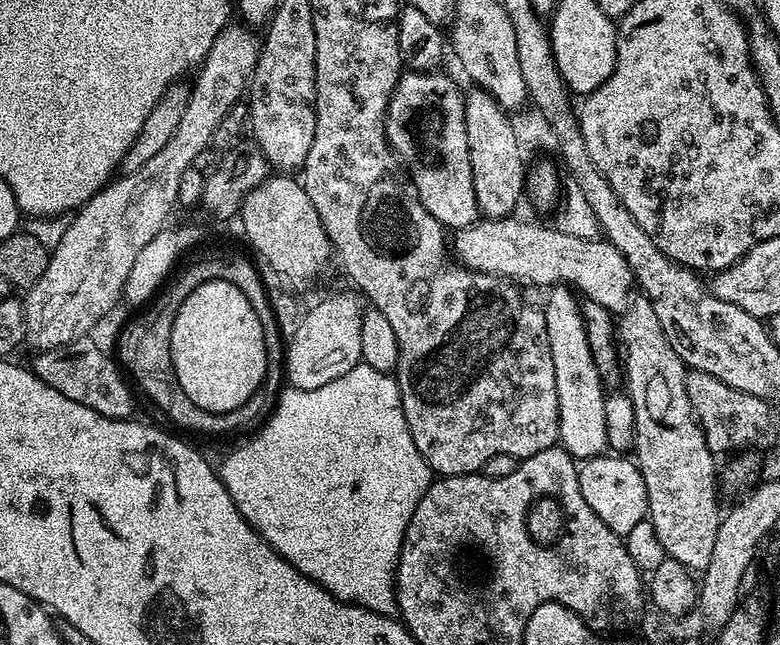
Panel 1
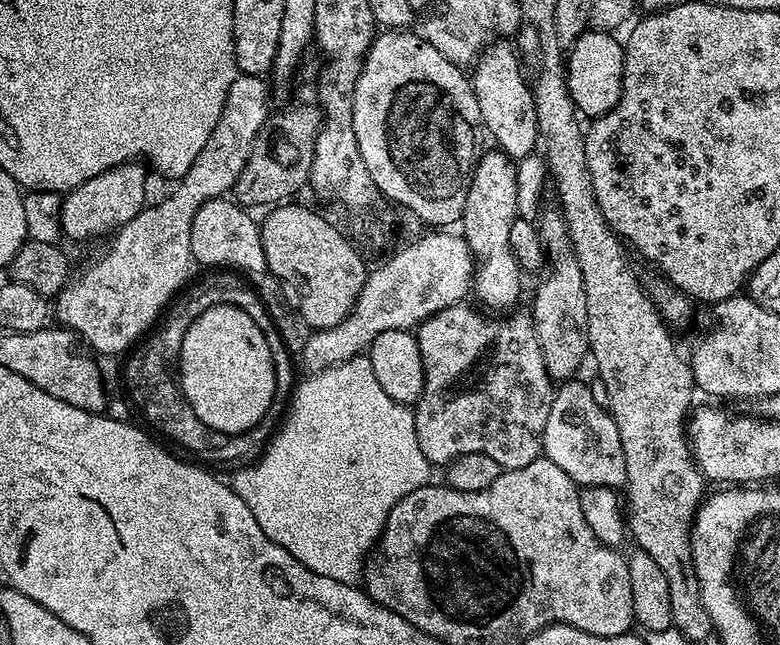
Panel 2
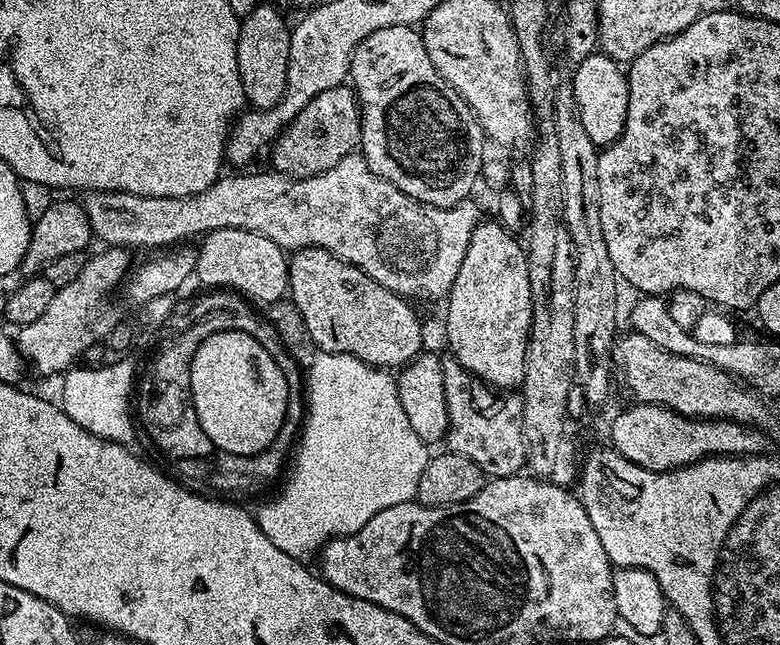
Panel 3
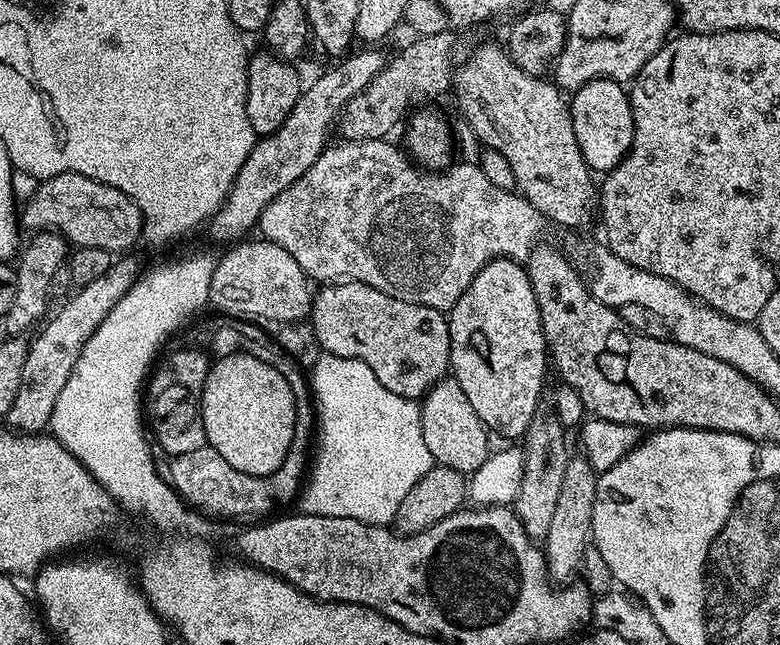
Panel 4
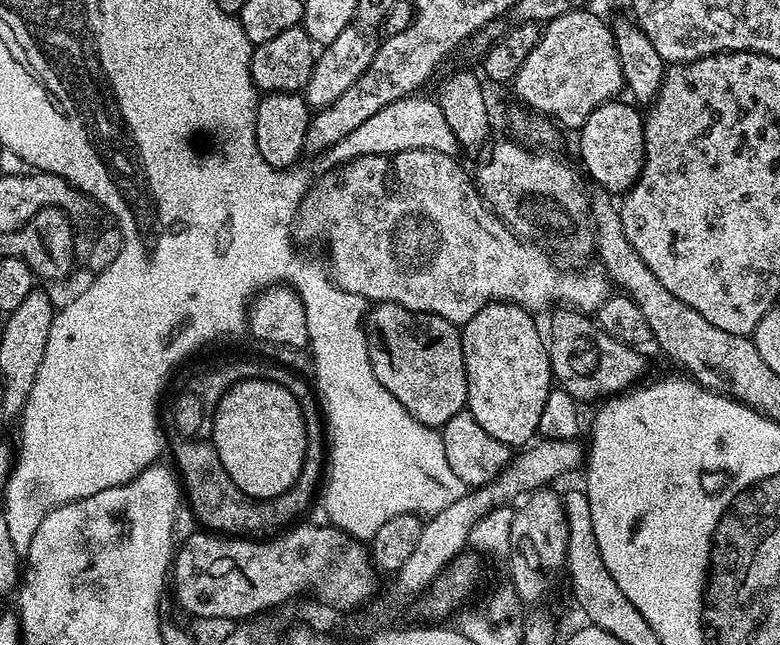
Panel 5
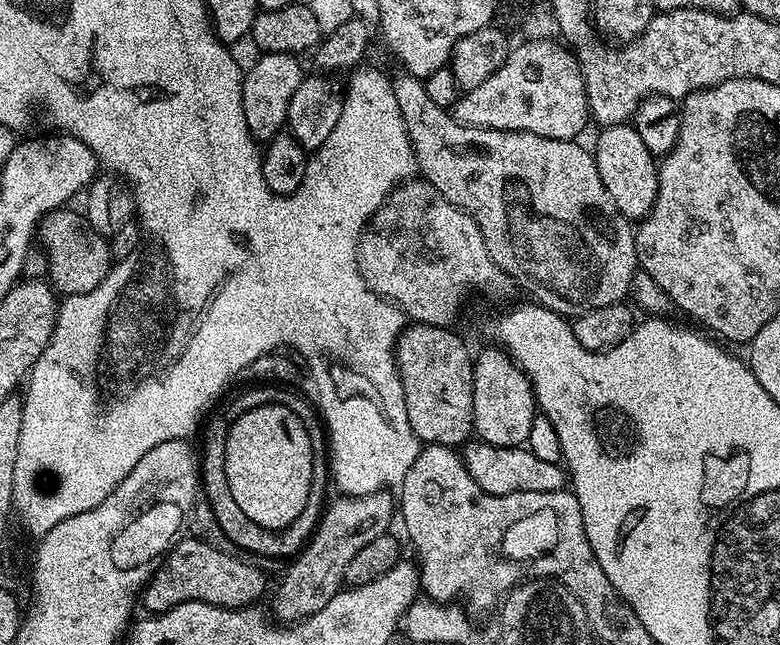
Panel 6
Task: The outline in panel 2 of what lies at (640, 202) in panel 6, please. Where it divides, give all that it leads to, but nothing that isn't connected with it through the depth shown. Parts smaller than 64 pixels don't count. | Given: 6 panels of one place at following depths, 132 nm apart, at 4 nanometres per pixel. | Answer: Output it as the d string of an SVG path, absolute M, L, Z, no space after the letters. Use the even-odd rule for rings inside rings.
M589 30L583 32L566 52L566 75L568 77L568 93L572 99L572 105L581 117L595 118L606 114L618 102L622 94L622 82L624 81L624 44L616 41L611 31Z

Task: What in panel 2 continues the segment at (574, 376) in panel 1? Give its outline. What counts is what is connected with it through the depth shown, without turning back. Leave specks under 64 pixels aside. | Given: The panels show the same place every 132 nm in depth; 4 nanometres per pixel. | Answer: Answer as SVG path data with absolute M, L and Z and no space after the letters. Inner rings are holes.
M580 378L563 381L553 391L550 418L546 418L542 452L546 459L554 462L554 466L562 466L562 470L570 474L570 478L577 486L606 487L616 490L624 484L626 458L622 454L622 438L618 438L618 426L611 412L594 400L589 385L584 380L580 381Z

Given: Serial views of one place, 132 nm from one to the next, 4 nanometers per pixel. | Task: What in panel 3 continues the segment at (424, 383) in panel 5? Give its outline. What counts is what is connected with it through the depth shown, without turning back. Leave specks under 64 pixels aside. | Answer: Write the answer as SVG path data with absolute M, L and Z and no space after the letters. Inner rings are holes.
M297 248L287 257L290 299L302 314L310 336L319 351L358 358L369 368L399 370L420 355L424 344L424 328L409 301L396 292L386 290L358 266L330 254L321 248Z

